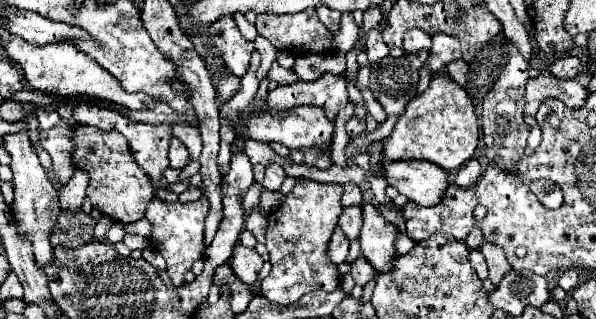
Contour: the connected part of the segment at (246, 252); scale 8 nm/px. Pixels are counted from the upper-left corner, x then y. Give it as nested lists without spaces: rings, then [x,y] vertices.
[[[237,244],[233,250],[233,256],[229,260],[233,272],[247,284],[253,286],[253,282],[257,280],[257,272],[263,266],[263,258],[257,254],[255,248],[247,248],[243,244]]]

